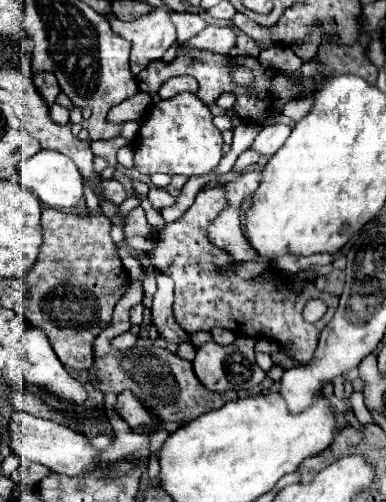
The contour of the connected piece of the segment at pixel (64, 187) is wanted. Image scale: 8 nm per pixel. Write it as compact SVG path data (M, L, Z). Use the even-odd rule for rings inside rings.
M40 150L36 156L32 156L20 164L20 176L22 176L22 186L28 188L30 192L34 192L40 198L40 202L46 204L48 208L56 208L56 210L76 208L80 204L80 200L84 198L82 176L78 172L76 164L72 164L72 160L60 152Z

